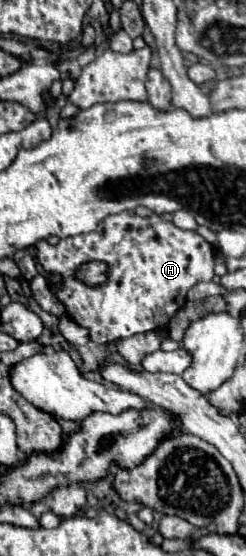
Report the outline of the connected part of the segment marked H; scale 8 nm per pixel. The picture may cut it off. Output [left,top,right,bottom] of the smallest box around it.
[34,211,214,343]

